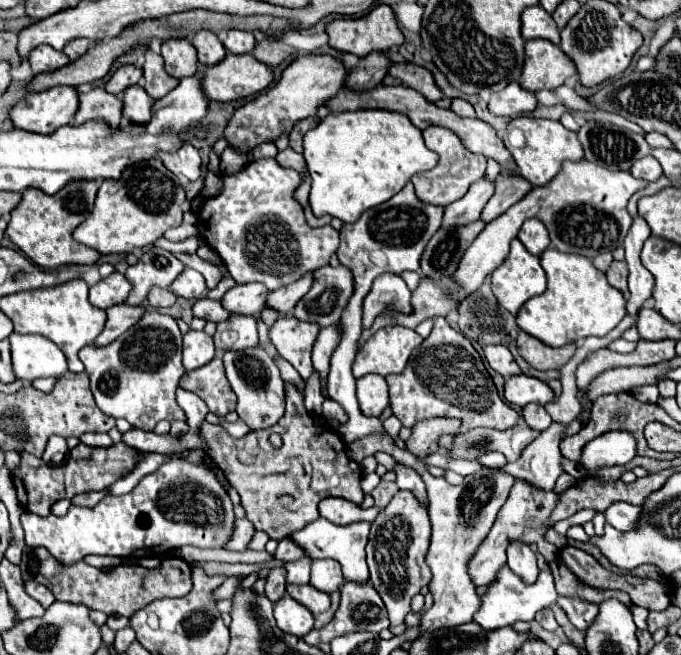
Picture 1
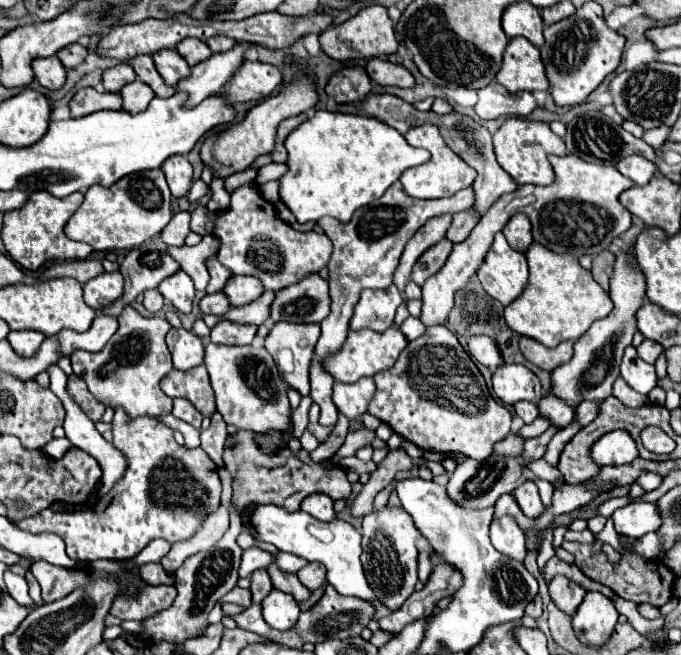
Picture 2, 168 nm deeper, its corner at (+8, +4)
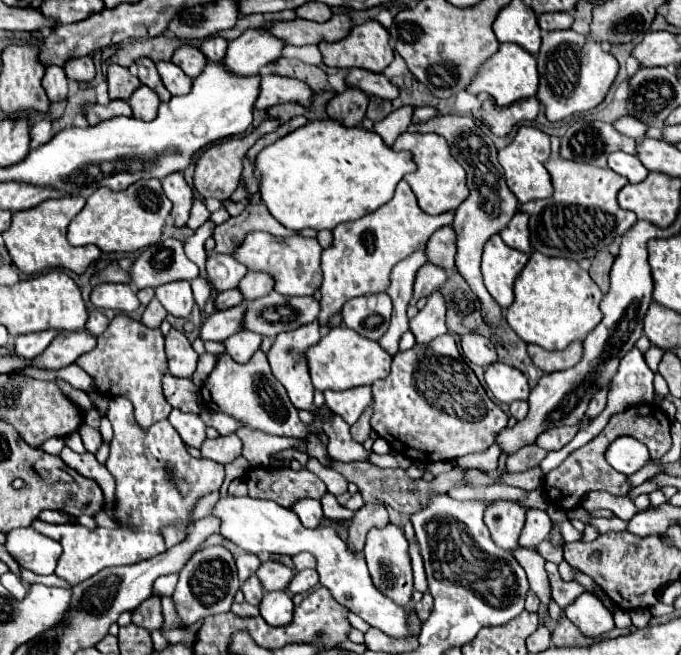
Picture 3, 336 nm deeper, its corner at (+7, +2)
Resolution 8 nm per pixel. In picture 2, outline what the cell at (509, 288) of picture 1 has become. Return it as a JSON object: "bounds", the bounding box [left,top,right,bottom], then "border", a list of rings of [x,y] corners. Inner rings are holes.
{"bounds":[476,233,528,307],"border":[[[498,233],[490,251],[484,257],[484,263],[476,271],[484,291],[498,299],[504,307],[510,305],[526,287],[528,265],[526,257],[514,251],[506,237]]]}

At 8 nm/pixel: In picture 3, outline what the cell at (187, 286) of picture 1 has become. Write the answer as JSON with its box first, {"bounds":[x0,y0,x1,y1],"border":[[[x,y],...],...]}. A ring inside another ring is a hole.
{"bounds":[155,281,195,319],"border":[[[189,281],[165,283],[165,285],[161,285],[161,287],[155,289],[155,295],[161,301],[161,305],[171,315],[175,315],[175,317],[187,319],[189,313],[191,313],[191,309],[193,309],[193,305],[195,305],[195,299],[193,299]]]}

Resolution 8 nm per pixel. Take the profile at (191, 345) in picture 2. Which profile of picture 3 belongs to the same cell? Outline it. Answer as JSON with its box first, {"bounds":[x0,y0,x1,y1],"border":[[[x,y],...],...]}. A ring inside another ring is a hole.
{"bounds":[165,329,197,377],"border":[[[171,329],[165,337],[165,353],[169,359],[169,373],[175,377],[191,377],[197,367],[197,353],[183,331]]]}

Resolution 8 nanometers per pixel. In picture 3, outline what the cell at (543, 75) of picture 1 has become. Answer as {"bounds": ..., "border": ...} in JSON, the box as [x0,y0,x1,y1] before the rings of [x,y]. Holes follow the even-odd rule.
{"bounds":[467,43,539,105],"border":[[[501,43],[499,51],[485,61],[485,65],[481,67],[481,73],[473,79],[473,83],[467,87],[469,93],[489,93],[497,105],[511,105],[517,99],[525,99],[525,97],[535,97],[539,89],[539,73],[537,73],[537,61],[531,53],[525,53],[519,45],[513,43]]]}

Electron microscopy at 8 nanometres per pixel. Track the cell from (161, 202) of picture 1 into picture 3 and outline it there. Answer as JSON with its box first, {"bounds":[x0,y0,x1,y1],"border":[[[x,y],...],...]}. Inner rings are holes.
{"bounds":[67,179,171,253],"border":[[[145,179],[129,185],[125,191],[97,189],[87,205],[73,217],[67,229],[67,239],[73,245],[97,245],[103,253],[135,253],[153,245],[161,237],[161,229],[171,211],[171,201],[165,197],[159,179]]]}

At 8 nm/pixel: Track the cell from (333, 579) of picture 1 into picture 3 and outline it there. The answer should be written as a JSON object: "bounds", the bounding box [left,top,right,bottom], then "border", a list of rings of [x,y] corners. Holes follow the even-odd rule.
{"bounds":[287,569,319,593],"border":[[[303,569],[299,573],[295,573],[287,593],[307,593],[311,589],[315,589],[319,585],[319,573],[315,569]]]}

